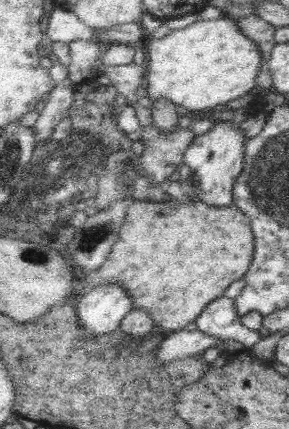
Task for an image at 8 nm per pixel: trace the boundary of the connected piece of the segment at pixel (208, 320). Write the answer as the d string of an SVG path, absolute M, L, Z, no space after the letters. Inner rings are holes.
M223 296L212 301L197 318L197 328L218 339L239 341L244 350L253 347L264 333L244 326L234 299Z

